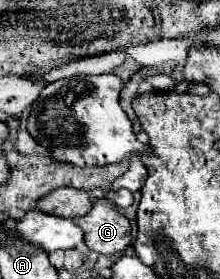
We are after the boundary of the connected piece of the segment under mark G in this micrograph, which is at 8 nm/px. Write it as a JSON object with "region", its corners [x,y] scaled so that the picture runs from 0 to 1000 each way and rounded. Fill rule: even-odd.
{"region":[[[441,713],[423,749],[386,778],[350,778],[341,799],[377,821],[386,871],[432,907],[550,914],[595,892],[595,799],[486,713]]]}

